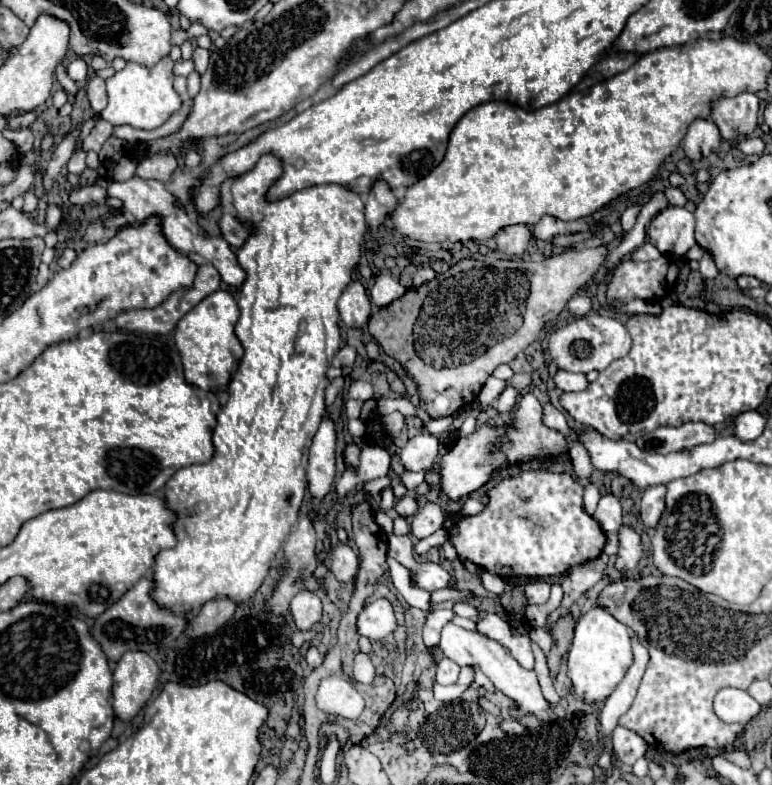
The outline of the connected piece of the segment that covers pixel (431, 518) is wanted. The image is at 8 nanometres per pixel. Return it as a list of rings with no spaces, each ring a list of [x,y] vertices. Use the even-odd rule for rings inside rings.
[[[427,502],[413,518],[411,518],[411,534],[421,540],[421,538],[427,538],[431,536],[435,530],[443,528],[443,522],[445,522],[445,516],[441,512],[441,508],[433,502]]]

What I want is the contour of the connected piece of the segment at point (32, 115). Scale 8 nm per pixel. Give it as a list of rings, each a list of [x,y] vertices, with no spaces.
[[[28,112],[24,115],[18,115],[8,122],[8,126],[12,130],[22,127],[29,127],[34,122],[36,117],[37,115],[35,112]]]

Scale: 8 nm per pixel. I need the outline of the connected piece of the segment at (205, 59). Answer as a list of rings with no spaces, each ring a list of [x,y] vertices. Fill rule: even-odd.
[[[195,48],[193,60],[195,60],[195,70],[197,70],[199,74],[203,74],[203,72],[207,70],[207,64],[209,64],[209,50],[205,50],[205,48]]]

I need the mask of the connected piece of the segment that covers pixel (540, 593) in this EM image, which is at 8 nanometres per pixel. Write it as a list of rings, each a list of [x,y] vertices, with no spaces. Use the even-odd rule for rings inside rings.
[[[531,580],[525,586],[525,596],[529,604],[545,604],[549,600],[549,588],[551,584],[545,580]]]

